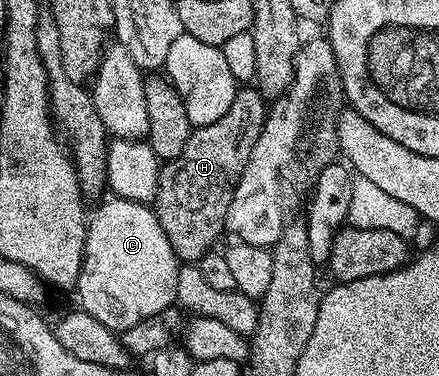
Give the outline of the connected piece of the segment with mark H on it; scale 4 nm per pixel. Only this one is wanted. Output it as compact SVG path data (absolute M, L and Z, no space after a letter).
M244 85L239 88L237 95L234 97L233 104L230 105L230 109L224 116L219 117L218 121L214 121L213 124L207 124L205 127L196 127L192 132L192 136L186 141L186 145L182 149L182 153L177 159L169 159L160 168L160 180L157 183L157 191L154 200L154 210L158 221L162 225L162 229L165 230L166 237L169 238L170 245L173 246L173 251L180 261L185 264L195 264L203 255L209 254L213 250L212 247L216 243L216 238L220 234L225 234L226 228L224 222L226 221L226 213L230 209L230 201L234 197L234 189L238 185L238 181L242 177L242 173L246 169L246 161L250 161L250 153L254 149L254 145L258 141L260 136L260 130L264 128L264 121L266 118L266 99L261 95L259 90L252 85Z

